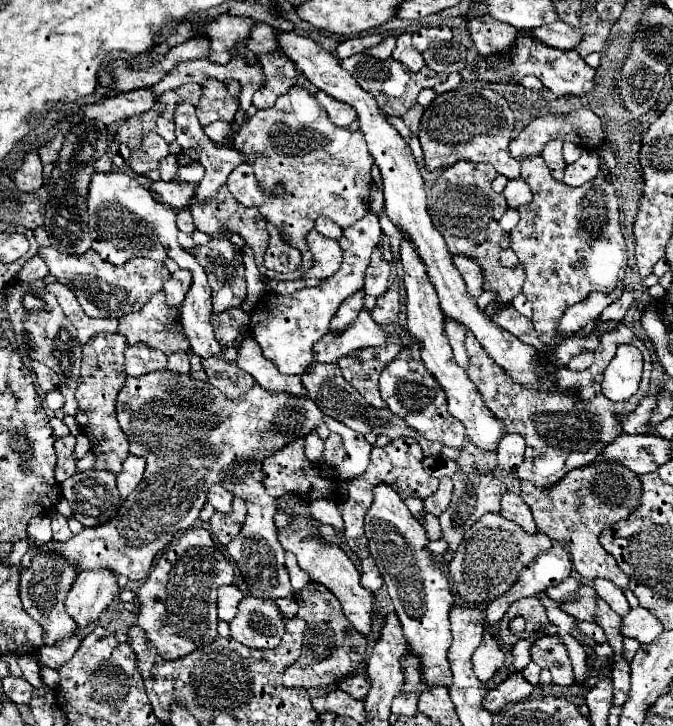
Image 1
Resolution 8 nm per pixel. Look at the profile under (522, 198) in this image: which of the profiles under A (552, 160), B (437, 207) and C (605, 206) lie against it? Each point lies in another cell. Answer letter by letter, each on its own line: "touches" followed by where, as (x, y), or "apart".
A: apart
B: touches (505, 200)
C: touches (531, 192)

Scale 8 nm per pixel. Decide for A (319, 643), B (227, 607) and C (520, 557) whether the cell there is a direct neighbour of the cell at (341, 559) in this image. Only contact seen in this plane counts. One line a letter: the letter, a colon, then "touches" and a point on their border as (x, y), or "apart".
A: touches (341, 606)
B: apart
C: apart

